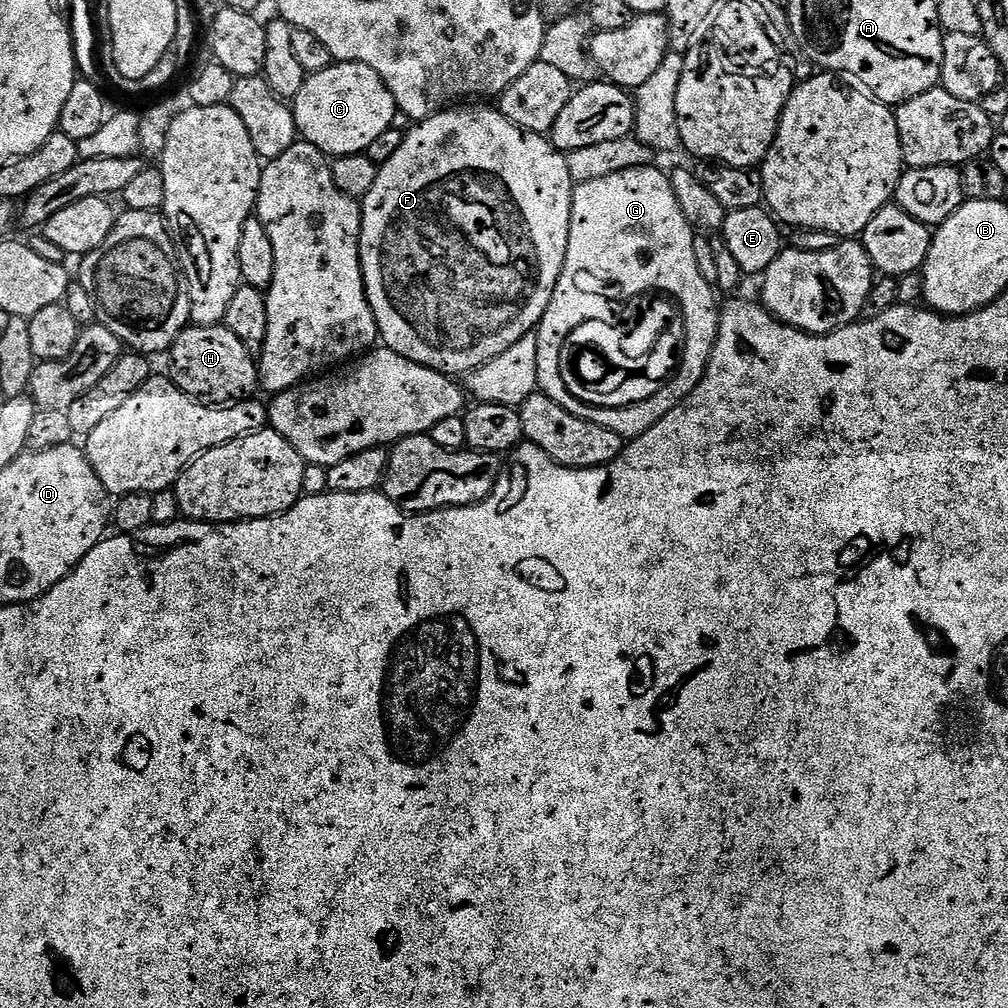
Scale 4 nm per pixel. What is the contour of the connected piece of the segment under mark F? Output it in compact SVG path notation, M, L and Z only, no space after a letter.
M452 106L426 120L413 123L412 129L404 132L402 146L390 154L386 163L377 167L374 186L370 186L370 190L362 197L360 209L360 265L379 339L392 351L402 354L402 358L445 374L467 374L481 368L486 362L498 358L498 354L510 350L514 342L536 328L562 274L572 221L574 185L570 178L567 155L558 151L547 135L524 131L510 123L495 107L464 107L468 106Z

